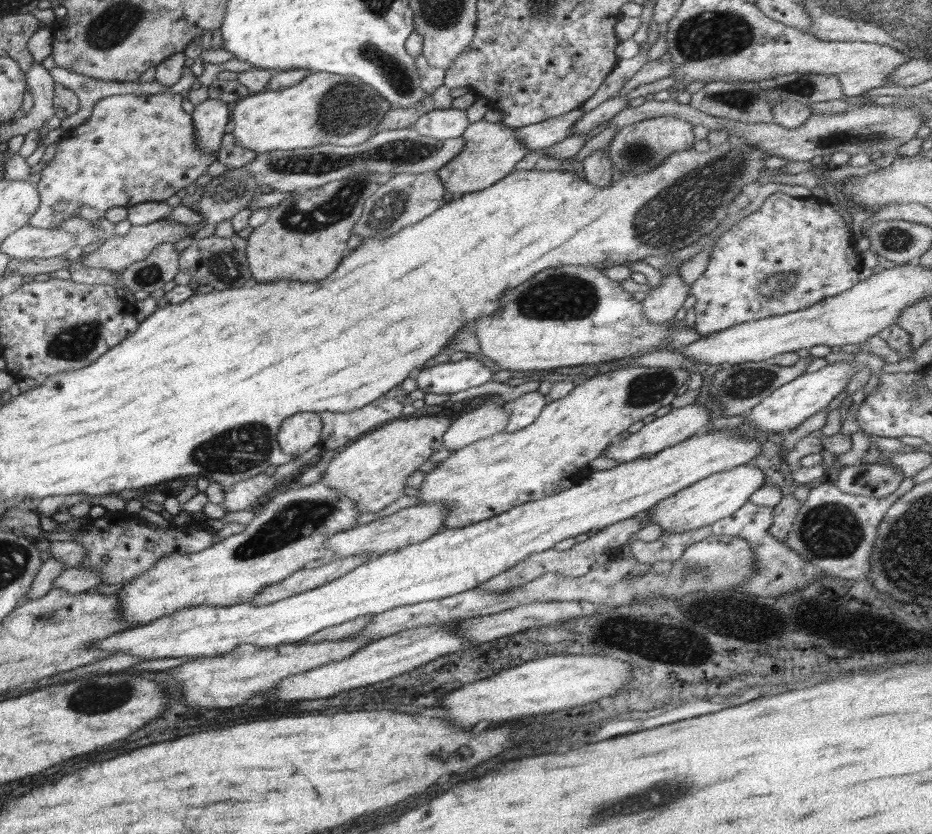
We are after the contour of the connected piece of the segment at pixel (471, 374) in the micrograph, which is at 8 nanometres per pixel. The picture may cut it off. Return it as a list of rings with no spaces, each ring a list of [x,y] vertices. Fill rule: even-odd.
[[[470,357],[460,362],[438,364],[423,368],[414,376],[417,388],[432,394],[449,394],[468,390],[490,382],[495,370],[487,368],[482,362]]]

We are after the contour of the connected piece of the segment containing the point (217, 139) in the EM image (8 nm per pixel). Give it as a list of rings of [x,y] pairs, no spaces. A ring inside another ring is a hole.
[[[208,98],[194,107],[191,117],[199,149],[216,157],[226,124],[231,120],[231,106],[220,99]]]

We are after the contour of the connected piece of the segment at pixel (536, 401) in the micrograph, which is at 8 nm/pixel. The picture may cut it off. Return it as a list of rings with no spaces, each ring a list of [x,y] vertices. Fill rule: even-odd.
[[[539,391],[526,392],[515,400],[504,402],[503,407],[509,414],[509,421],[503,431],[511,433],[527,428],[540,416],[547,402]]]

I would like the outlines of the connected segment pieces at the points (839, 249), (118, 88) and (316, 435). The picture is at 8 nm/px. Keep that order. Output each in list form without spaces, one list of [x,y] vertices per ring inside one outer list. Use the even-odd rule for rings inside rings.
[[[781,191],[770,194],[762,203],[762,207],[756,212],[741,218],[728,231],[724,232],[721,238],[718,238],[712,246],[712,253],[710,253],[706,271],[691,284],[689,295],[696,298],[696,304],[693,307],[696,310],[695,331],[699,332],[701,336],[706,336],[714,332],[717,333],[718,331],[726,330],[736,324],[760,320],[767,316],[801,311],[802,309],[814,306],[814,304],[818,304],[818,302],[830,296],[846,292],[846,289],[852,288],[859,281],[858,274],[863,270],[860,255],[855,247],[855,242],[849,236],[844,218],[832,207],[826,198],[821,199],[813,195],[798,198],[782,193]]]
[[[53,67],[48,70],[56,83],[76,93],[79,98],[79,109],[61,121],[61,128],[75,129],[84,124],[92,114],[94,105],[102,98],[115,94],[148,95],[166,93],[168,87],[158,81],[139,83],[120,82],[112,80],[98,80],[76,72],[70,72],[62,67]]]
[[[301,412],[285,418],[277,434],[277,441],[282,452],[299,454],[314,445],[319,445],[323,422],[319,413]]]

